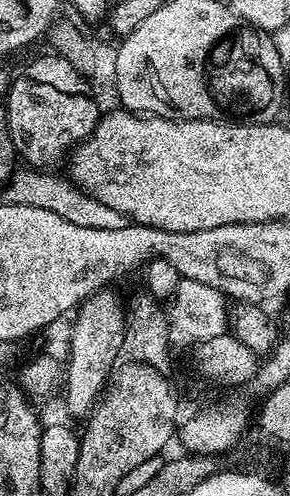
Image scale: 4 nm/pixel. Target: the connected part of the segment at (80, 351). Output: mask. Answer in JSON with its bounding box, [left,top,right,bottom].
[65,288,125,411]

